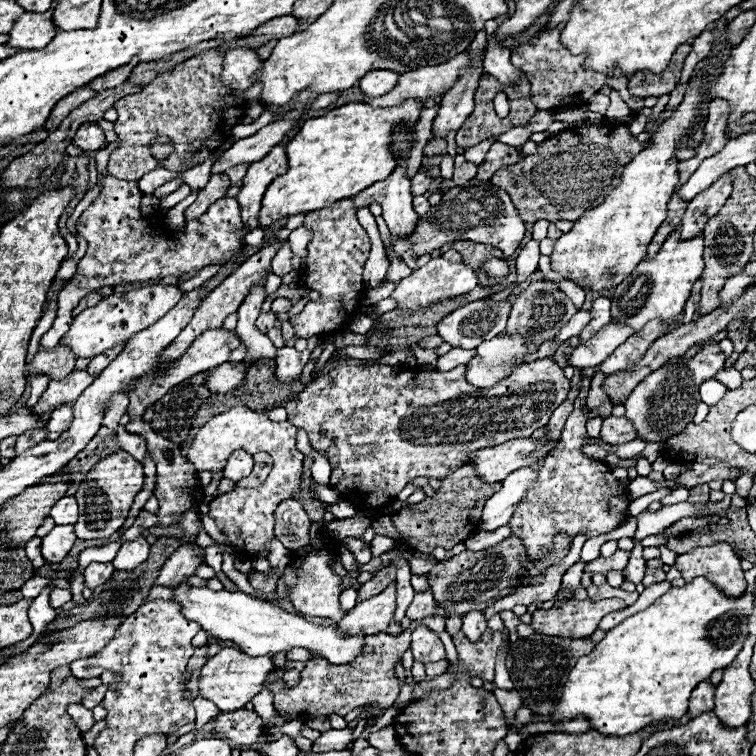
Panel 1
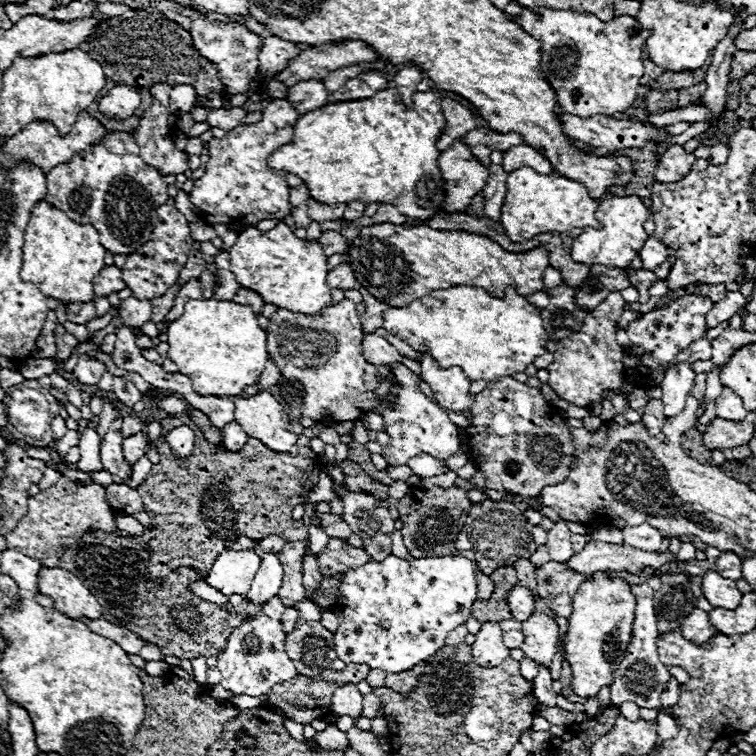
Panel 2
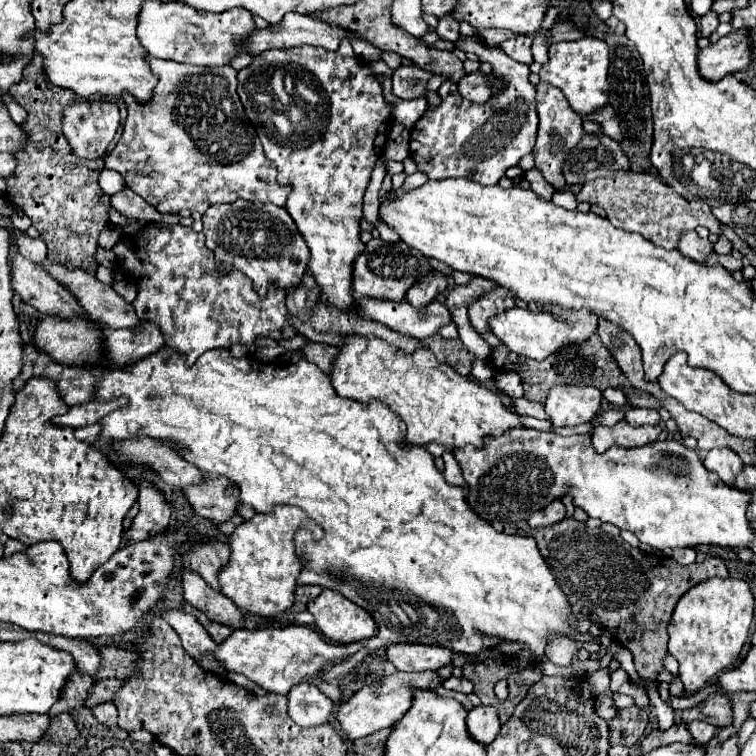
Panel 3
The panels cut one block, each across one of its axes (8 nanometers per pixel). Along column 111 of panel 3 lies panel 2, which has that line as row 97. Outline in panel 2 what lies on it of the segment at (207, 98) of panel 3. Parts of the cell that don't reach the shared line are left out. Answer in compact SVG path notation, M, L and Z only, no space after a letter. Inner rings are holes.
M154 84L150 88L150 94L154 98L154 104L144 112L144 118L140 120L140 126L134 134L138 146L140 146L140 154L142 154L142 160L154 168L158 168L162 174L182 174L188 170L188 154L186 152L178 152L174 148L174 142L172 138L176 136L174 128L168 124L168 118L172 114L170 110L170 98L168 98L168 90L170 86L166 84Z

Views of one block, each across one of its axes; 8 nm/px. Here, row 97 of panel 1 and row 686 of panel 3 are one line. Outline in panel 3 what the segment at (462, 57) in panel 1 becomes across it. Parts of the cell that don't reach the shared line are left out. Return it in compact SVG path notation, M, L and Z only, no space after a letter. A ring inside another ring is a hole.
M430 670L430 672L422 672L422 674L394 672L394 674L386 676L378 688L364 686L362 690L358 690L350 700L340 704L340 708L338 708L336 716L342 724L344 736L350 740L356 740L356 738L364 738L368 734L374 734L376 730L394 726L394 722L402 720L406 710L410 710L412 700L414 700L414 690L434 690L442 682L444 682L444 678L438 672Z

